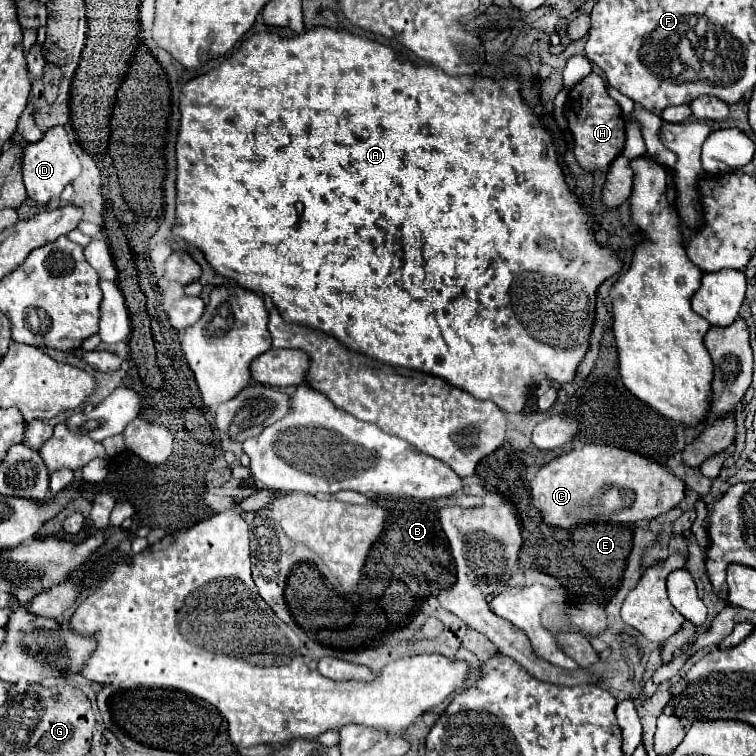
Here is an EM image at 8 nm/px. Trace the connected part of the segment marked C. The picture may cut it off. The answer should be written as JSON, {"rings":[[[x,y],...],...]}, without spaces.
{"rings":[[[581,445],[539,469],[537,477],[531,483],[531,499],[539,509],[543,519],[555,527],[567,527],[569,523],[589,519],[587,511],[591,499],[609,487],[631,489],[635,501],[629,509],[613,513],[613,521],[633,523],[633,521],[651,520],[673,509],[685,497],[685,483],[673,475],[667,467],[651,461],[639,453],[631,453],[611,445]]]}

